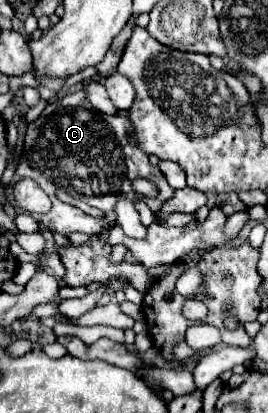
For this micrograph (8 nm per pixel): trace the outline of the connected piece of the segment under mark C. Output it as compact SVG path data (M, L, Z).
M84 91L48 103L42 115L28 125L16 177L30 177L42 187L52 187L52 191L64 189L72 197L102 209L106 215L112 211L118 199L136 199L132 181L138 177L148 179L158 187L158 197L152 199L158 205L164 205L164 201L168 201L168 197L174 193L160 169L150 165L148 155L140 153L136 145L128 145L128 119L120 115L110 117L96 111Z

